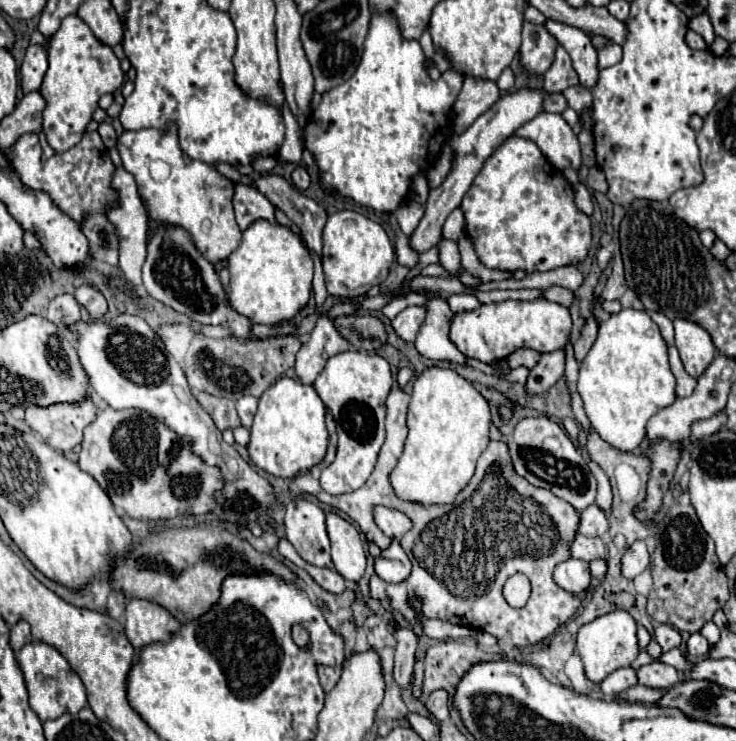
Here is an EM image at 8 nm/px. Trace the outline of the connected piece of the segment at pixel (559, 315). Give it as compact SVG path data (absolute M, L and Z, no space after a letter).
M531 300L531 302L493 302L483 304L477 310L455 314L451 320L451 342L471 358L481 362L503 360L519 348L533 348L537 352L555 352L565 348L571 334L571 316L569 310L561 304L549 300Z

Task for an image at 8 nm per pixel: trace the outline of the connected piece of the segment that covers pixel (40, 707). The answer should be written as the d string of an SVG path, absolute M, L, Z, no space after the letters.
M27 644L17 654L17 662L23 670L27 692L29 692L29 706L39 716L41 722L49 718L59 718L63 714L77 714L83 706L87 706L87 694L81 678L71 670L69 662L49 644Z

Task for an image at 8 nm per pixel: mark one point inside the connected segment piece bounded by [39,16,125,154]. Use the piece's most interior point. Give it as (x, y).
(81, 69)

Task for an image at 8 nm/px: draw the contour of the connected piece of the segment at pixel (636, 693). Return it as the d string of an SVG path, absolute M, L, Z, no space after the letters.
M631 686L629 690L623 692L623 698L617 698L617 700L655 704L663 694L665 694L665 690L651 690L651 688L645 688L645 686Z

